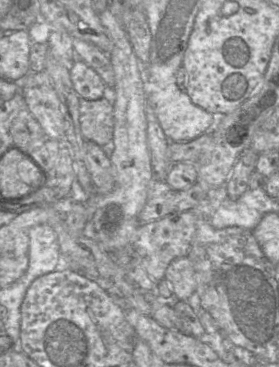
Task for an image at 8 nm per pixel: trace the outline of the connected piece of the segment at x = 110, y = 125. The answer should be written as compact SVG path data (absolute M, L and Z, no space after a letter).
M109 97L80 101L80 128L86 141L103 147L112 143L114 130L113 102Z

